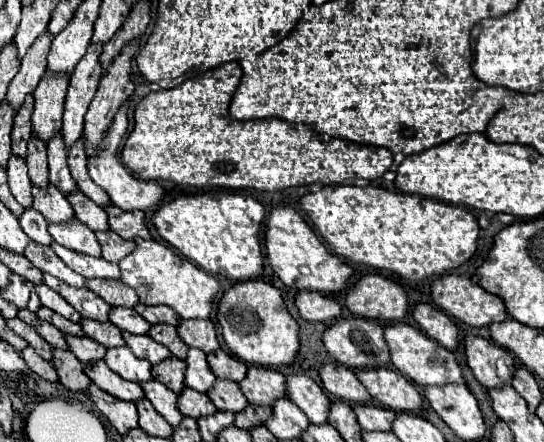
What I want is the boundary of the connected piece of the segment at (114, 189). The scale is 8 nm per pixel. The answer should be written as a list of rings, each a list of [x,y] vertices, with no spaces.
[[[128,101],[118,109],[118,113],[114,115],[112,123],[110,123],[110,129],[106,131],[102,143],[98,145],[98,155],[90,157],[88,161],[88,169],[90,169],[90,177],[96,185],[100,185],[110,201],[114,205],[118,205],[120,209],[140,209],[140,211],[154,211],[156,209],[156,203],[160,201],[164,189],[152,181],[144,181],[144,179],[136,179],[128,169],[124,169],[124,165],[120,163],[120,157],[118,157],[118,147],[122,143],[122,137],[126,135],[128,131]]]

